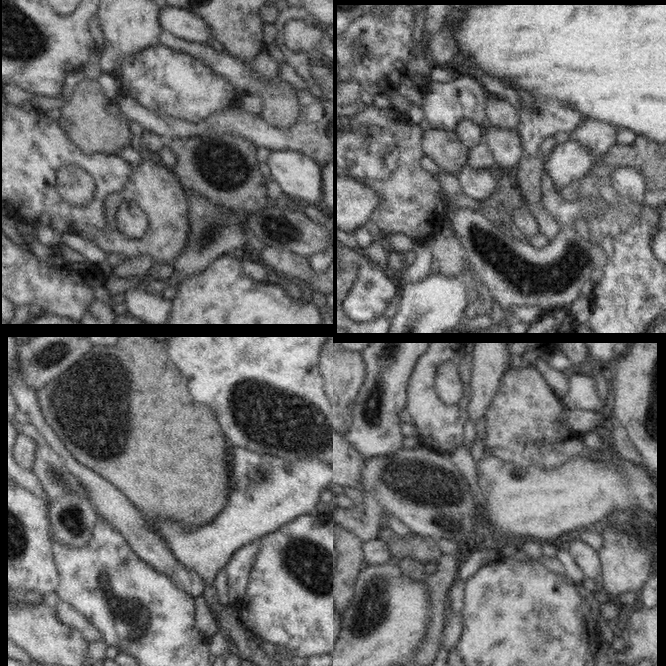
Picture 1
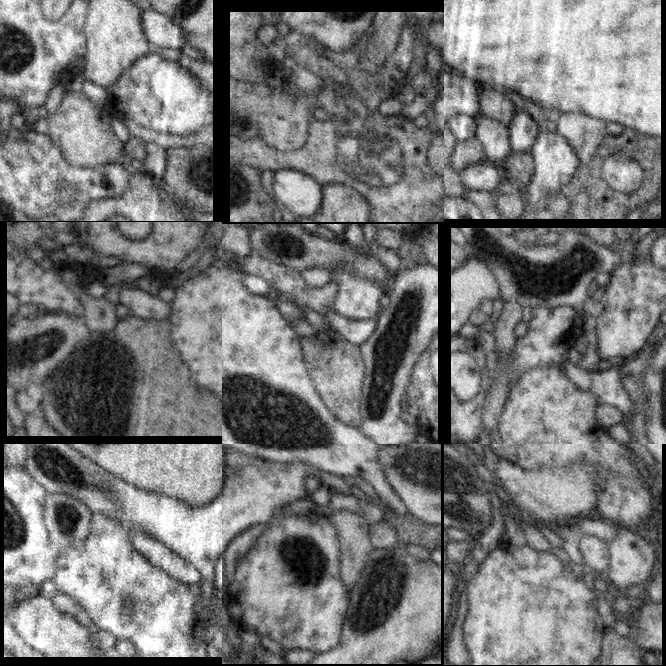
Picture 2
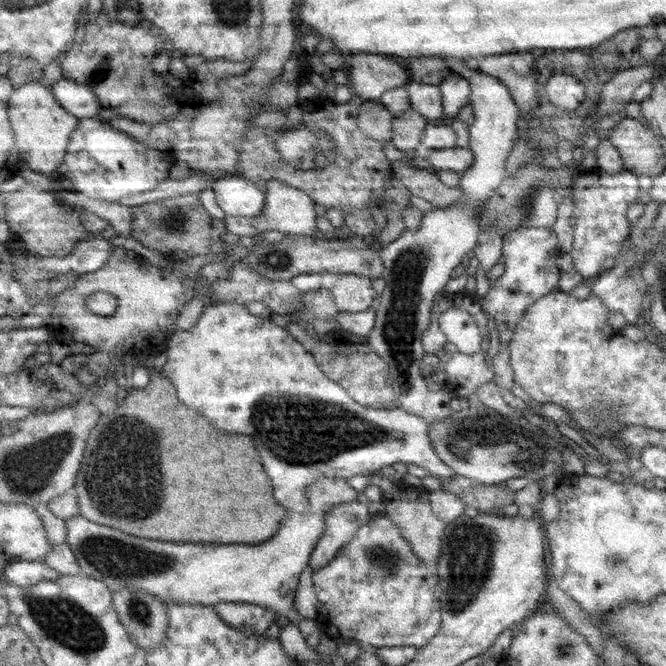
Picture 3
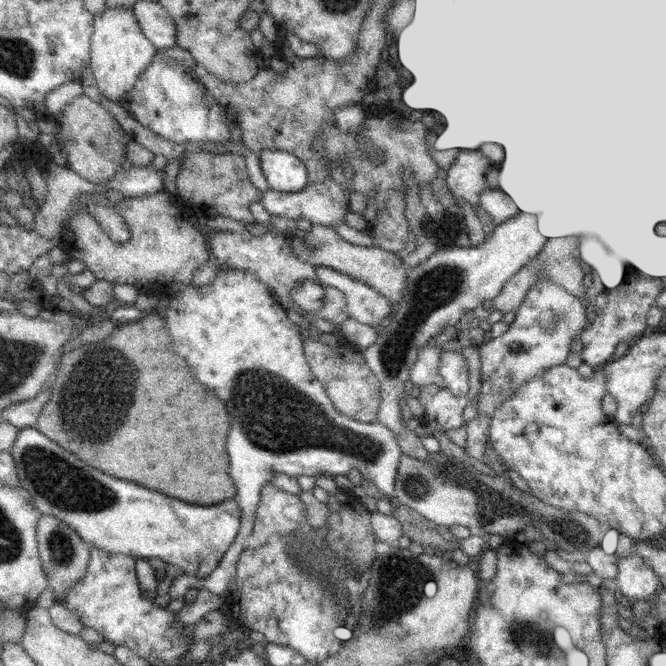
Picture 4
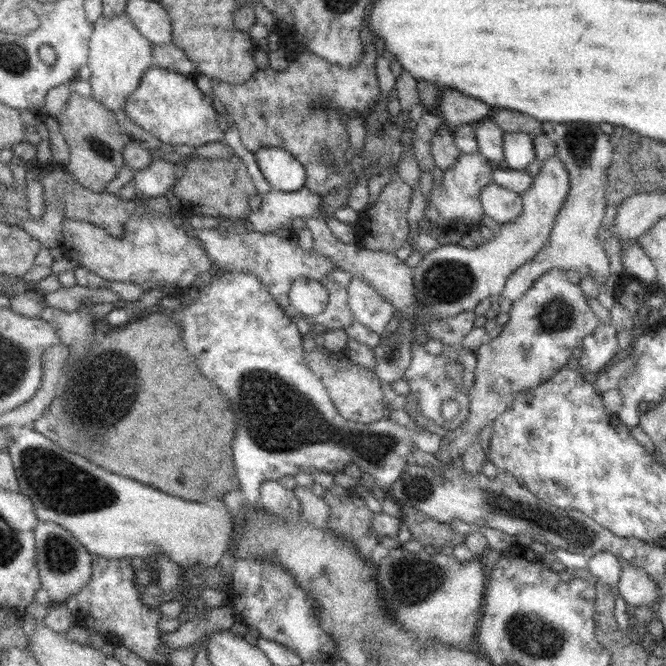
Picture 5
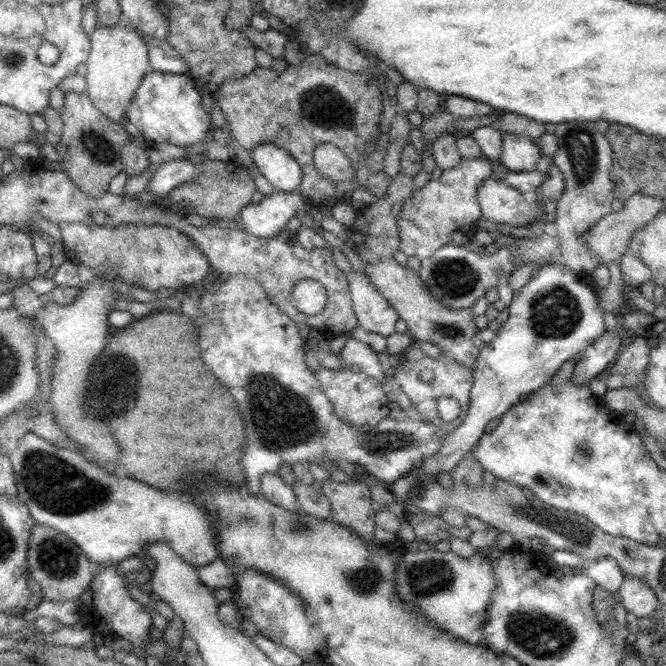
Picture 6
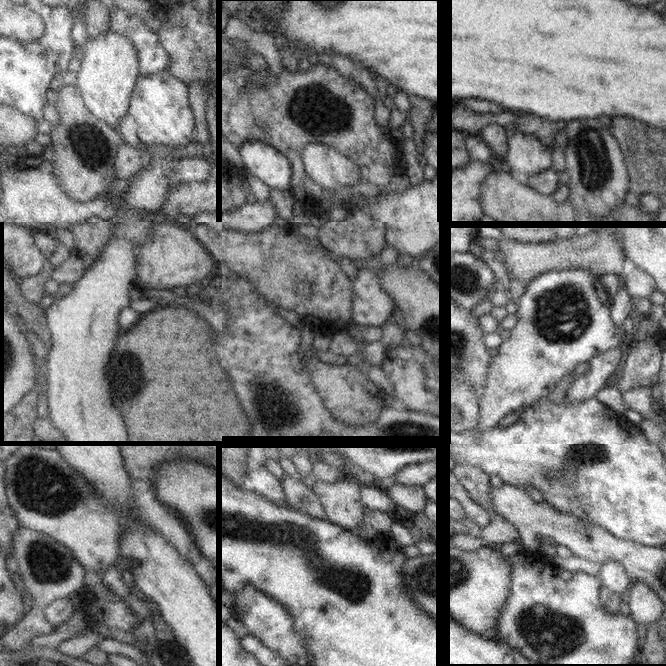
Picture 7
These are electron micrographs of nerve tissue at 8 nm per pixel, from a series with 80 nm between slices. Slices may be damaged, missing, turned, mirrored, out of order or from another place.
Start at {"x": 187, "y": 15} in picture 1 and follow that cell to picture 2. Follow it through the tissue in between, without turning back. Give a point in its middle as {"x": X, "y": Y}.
{"x": 162, "y": 31}

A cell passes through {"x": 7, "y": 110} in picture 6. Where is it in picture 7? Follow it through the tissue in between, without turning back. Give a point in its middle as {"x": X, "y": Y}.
{"x": 9, "y": 126}

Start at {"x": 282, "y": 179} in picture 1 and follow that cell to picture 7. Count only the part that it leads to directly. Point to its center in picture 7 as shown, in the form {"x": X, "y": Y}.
{"x": 275, "y": 169}

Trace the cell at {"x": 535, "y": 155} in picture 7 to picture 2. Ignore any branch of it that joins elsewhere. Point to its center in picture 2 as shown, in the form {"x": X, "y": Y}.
{"x": 522, "y": 130}

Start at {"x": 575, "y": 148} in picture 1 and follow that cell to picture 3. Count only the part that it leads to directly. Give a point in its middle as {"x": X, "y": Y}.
{"x": 419, "y": 264}

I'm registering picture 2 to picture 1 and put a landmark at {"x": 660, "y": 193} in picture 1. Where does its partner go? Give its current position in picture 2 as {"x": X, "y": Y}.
{"x": 652, "y": 184}

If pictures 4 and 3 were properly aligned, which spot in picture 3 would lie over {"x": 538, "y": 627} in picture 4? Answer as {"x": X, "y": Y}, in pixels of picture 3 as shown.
{"x": 620, "y": 547}

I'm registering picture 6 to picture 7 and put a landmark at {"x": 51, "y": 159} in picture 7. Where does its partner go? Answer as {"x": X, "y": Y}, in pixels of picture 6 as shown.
{"x": 57, "y": 160}

